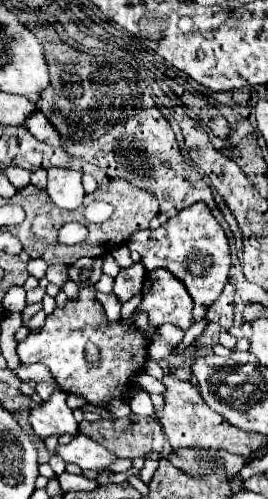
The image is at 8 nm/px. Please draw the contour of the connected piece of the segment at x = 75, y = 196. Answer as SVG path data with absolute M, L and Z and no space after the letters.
M52 167L48 169L48 195L50 199L62 207L62 209L76 209L82 205L84 189L80 181L82 173L72 171L72 169L62 169L62 167Z

